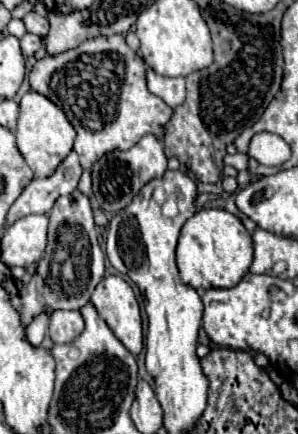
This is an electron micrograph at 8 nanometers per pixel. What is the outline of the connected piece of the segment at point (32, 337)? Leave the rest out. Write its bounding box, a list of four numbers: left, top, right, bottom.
[26,314,50,346]

